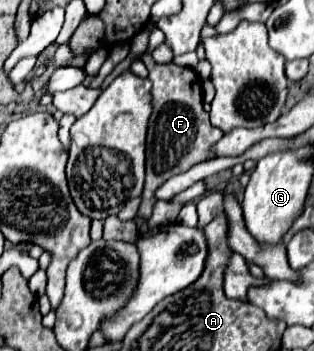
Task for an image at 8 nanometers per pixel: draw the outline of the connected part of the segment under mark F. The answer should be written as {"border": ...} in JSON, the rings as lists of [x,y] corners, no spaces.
{"border":[[[148,53],[140,55],[148,67],[148,79],[152,81],[152,115],[148,121],[148,143],[146,143],[146,183],[138,217],[148,219],[154,207],[154,191],[170,177],[188,171],[192,165],[210,159],[210,145],[216,143],[222,133],[212,127],[208,113],[202,107],[200,77],[190,67],[176,63],[158,65]]]}

